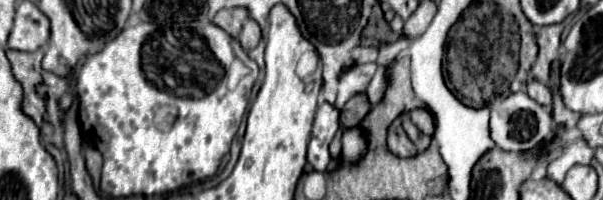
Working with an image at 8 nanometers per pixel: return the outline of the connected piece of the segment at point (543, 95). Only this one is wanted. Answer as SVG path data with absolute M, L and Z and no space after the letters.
M529 81L527 83L527 93L531 99L535 99L541 105L551 105L551 91L547 89L547 85L539 83L539 81Z

